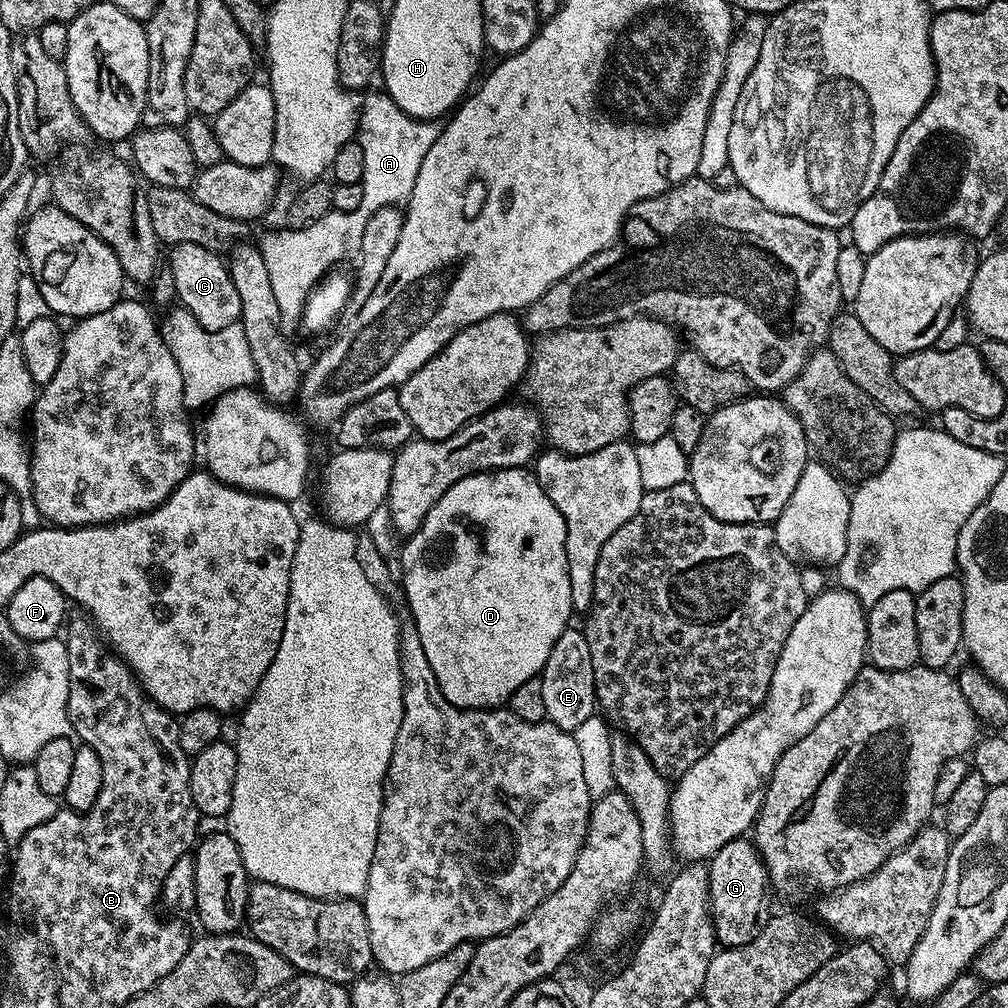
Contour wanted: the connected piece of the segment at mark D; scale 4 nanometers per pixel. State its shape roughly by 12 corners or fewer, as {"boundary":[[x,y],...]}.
{"boundary":[[531,471],[452,484],[403,541],[454,706],[544,671],[574,613]]}

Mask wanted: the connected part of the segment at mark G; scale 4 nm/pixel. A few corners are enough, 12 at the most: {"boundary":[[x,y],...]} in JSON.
{"boundary":[[751,839],[707,861],[708,911],[724,948],[770,919],[770,881]]}

